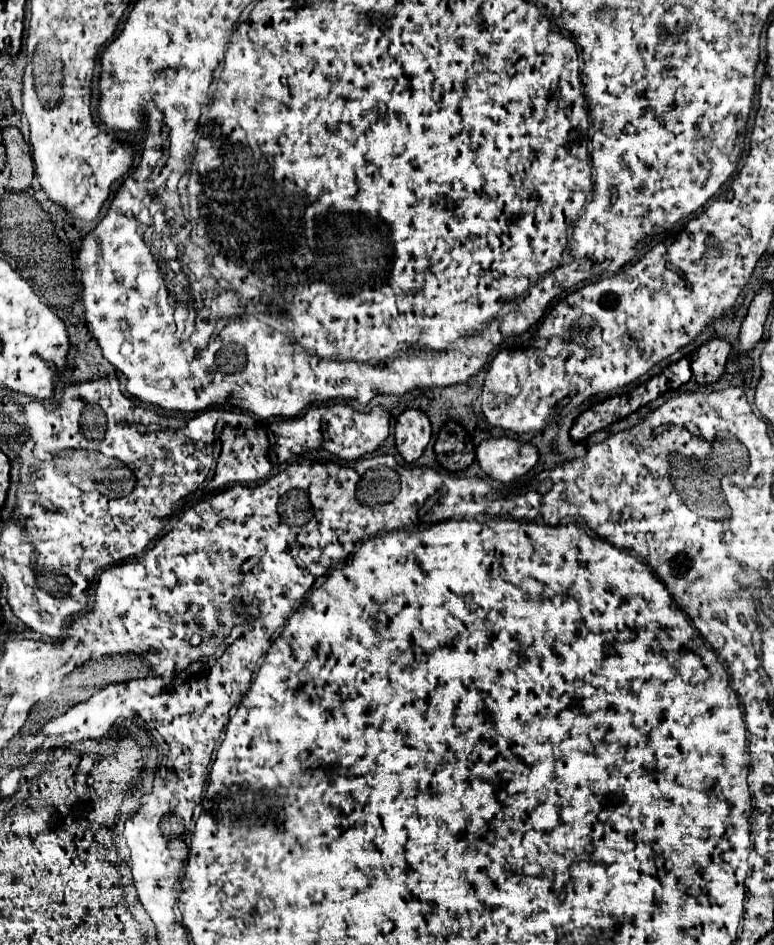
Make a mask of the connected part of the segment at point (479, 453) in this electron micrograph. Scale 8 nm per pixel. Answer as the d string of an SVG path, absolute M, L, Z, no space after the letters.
M500 437L482 441L476 449L476 461L490 479L510 483L526 475L536 465L538 451L530 443Z

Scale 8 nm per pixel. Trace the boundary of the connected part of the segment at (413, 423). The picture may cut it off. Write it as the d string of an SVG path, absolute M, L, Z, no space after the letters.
M406 409L396 419L396 431L394 431L396 449L406 463L412 463L422 455L424 447L430 441L430 435L432 435L430 421L418 409Z

